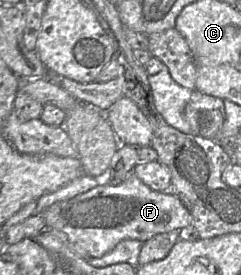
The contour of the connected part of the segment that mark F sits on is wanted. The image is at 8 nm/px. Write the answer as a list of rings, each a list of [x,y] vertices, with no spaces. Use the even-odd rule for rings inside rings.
[[[134,172],[119,185],[98,184],[74,198],[54,203],[43,213],[46,224],[53,233],[78,256],[100,258],[113,250],[119,242],[134,239],[145,242],[157,234],[178,232],[191,225],[191,214],[183,202],[171,191],[159,192],[146,186]]]

